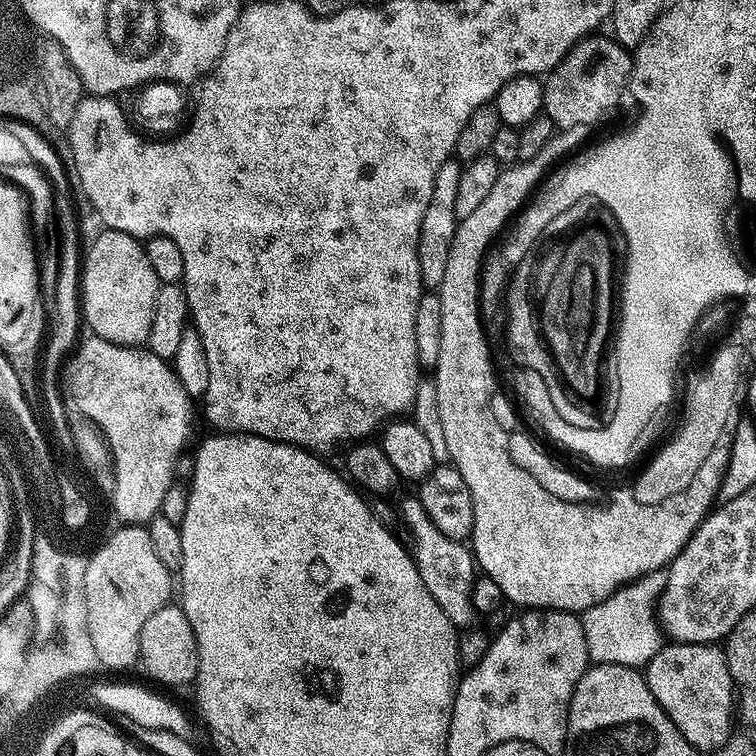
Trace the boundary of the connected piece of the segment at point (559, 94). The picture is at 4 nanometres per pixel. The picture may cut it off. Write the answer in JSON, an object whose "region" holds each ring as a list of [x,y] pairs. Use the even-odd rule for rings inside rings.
{"region":[[[593,34],[579,40],[543,81],[543,115],[549,116],[557,129],[595,126],[619,102],[620,95],[629,87],[632,52],[623,48],[615,38],[600,35]]]}

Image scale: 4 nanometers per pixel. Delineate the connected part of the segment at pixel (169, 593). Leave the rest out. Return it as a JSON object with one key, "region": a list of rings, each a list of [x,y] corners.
{"region":[[[146,527],[126,529],[124,533],[115,538],[113,544],[108,545],[100,556],[95,556],[89,564],[88,577],[84,597],[86,598],[86,612],[88,613],[88,629],[90,630],[90,642],[94,642],[94,654],[101,665],[108,668],[128,668],[140,659],[140,639],[142,638],[142,626],[150,618],[150,614],[157,612],[159,608],[169,603],[174,596],[173,573],[154,554],[154,546],[150,542],[150,534]]]}

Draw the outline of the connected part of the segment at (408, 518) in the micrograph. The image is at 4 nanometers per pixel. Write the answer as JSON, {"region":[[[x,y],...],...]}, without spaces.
{"region":[[[415,495],[408,496],[398,504],[399,523],[408,535],[406,547],[412,554],[412,561],[416,563],[418,574],[422,582],[426,582],[426,590],[430,590],[434,602],[442,606],[442,614],[450,618],[450,622],[460,630],[473,623],[472,611],[472,582],[478,575],[478,565],[467,543],[448,538],[434,526],[430,514],[422,506],[422,502]]]}

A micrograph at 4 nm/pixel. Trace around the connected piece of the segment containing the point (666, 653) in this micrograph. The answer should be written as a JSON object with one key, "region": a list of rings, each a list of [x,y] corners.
{"region":[[[668,642],[657,650],[654,658],[648,660],[643,673],[658,706],[662,706],[670,722],[682,730],[682,738],[686,738],[686,742],[690,742],[690,746],[700,753],[715,753],[733,735],[734,685],[723,647],[715,643]]]}

